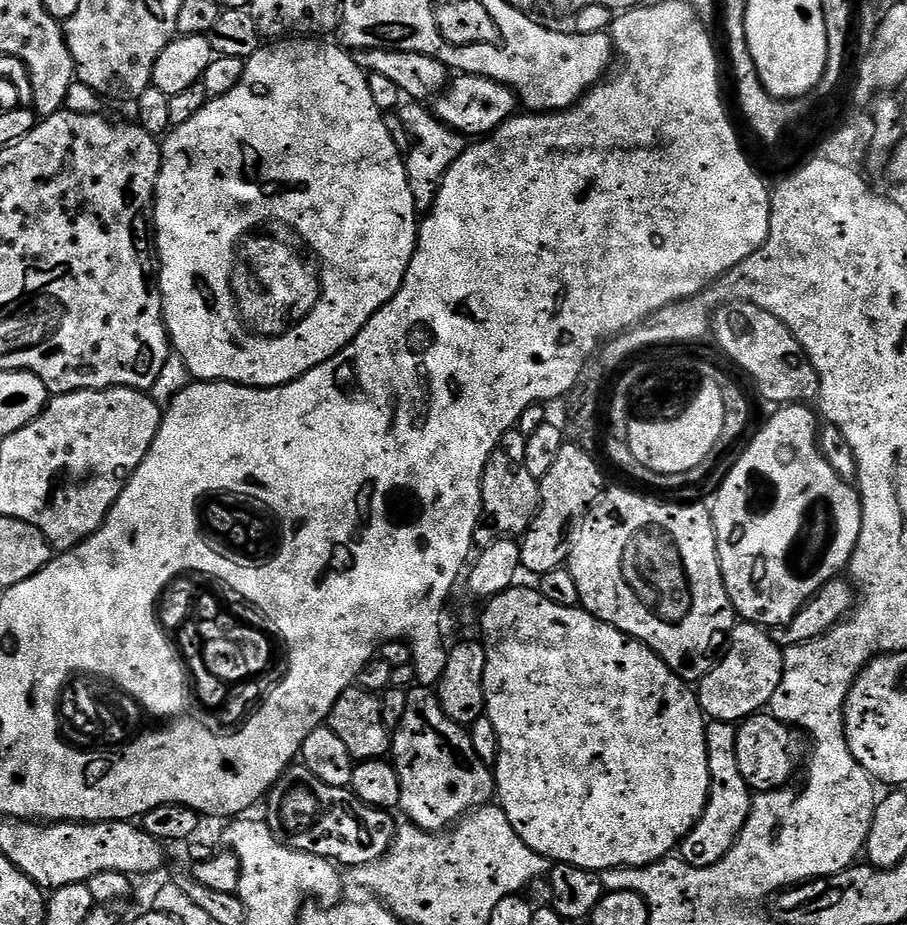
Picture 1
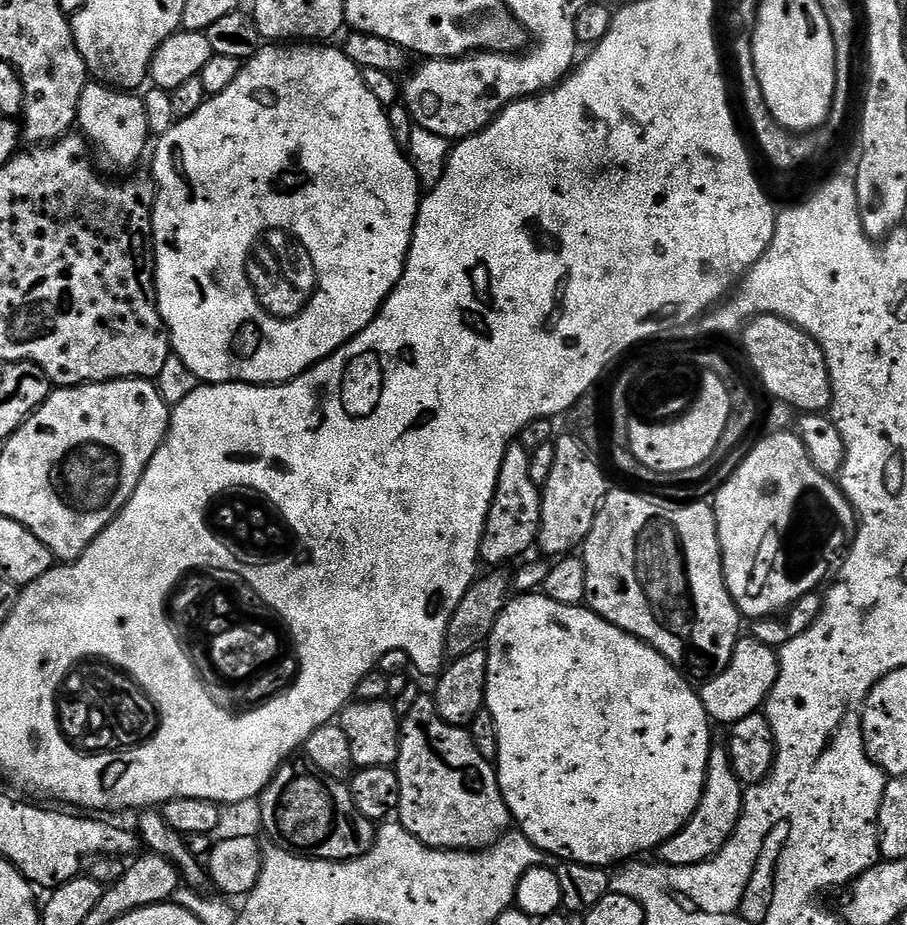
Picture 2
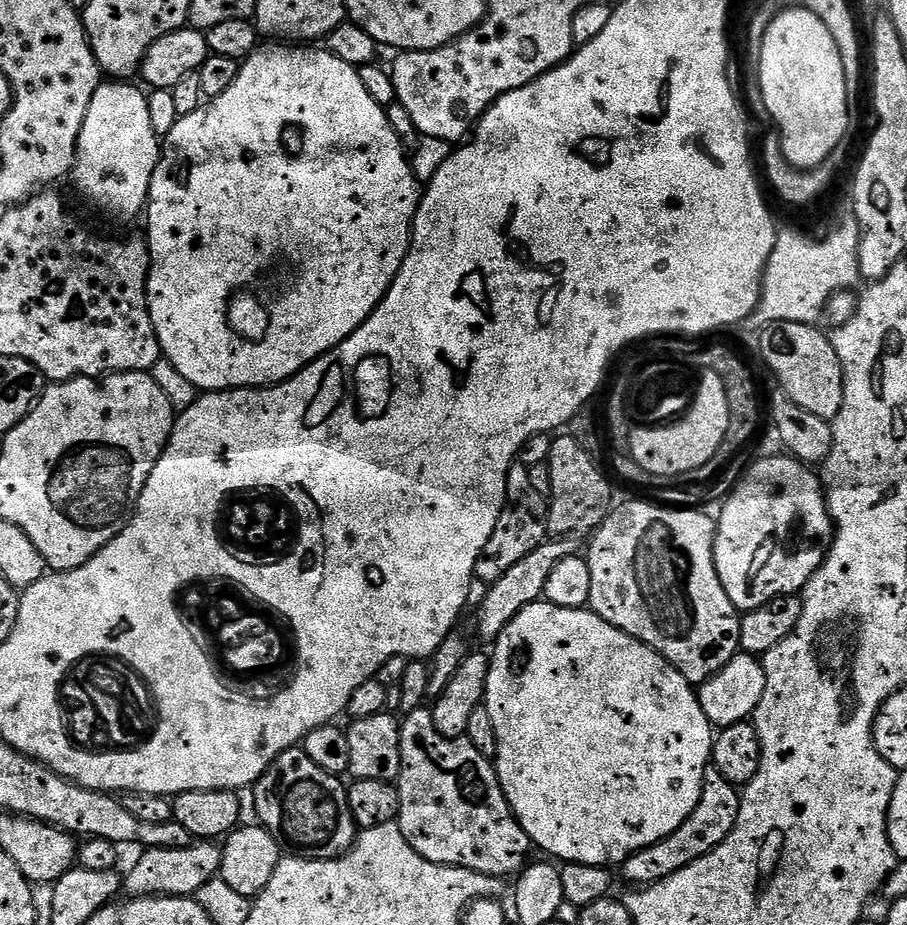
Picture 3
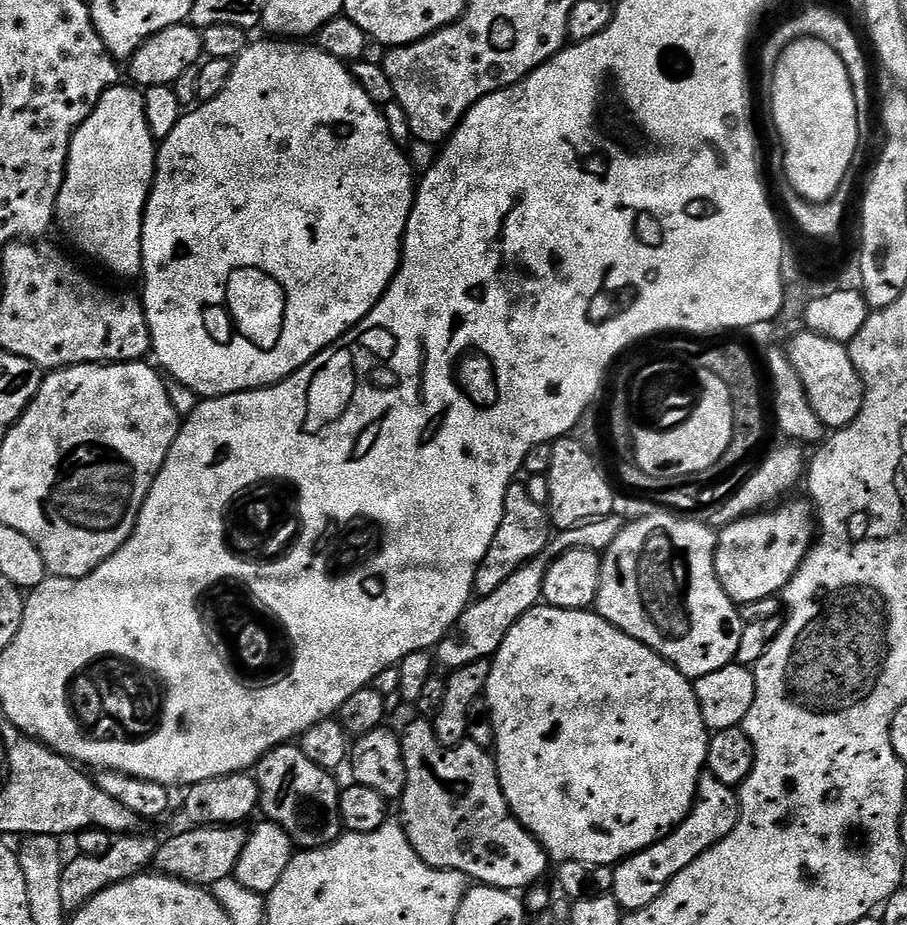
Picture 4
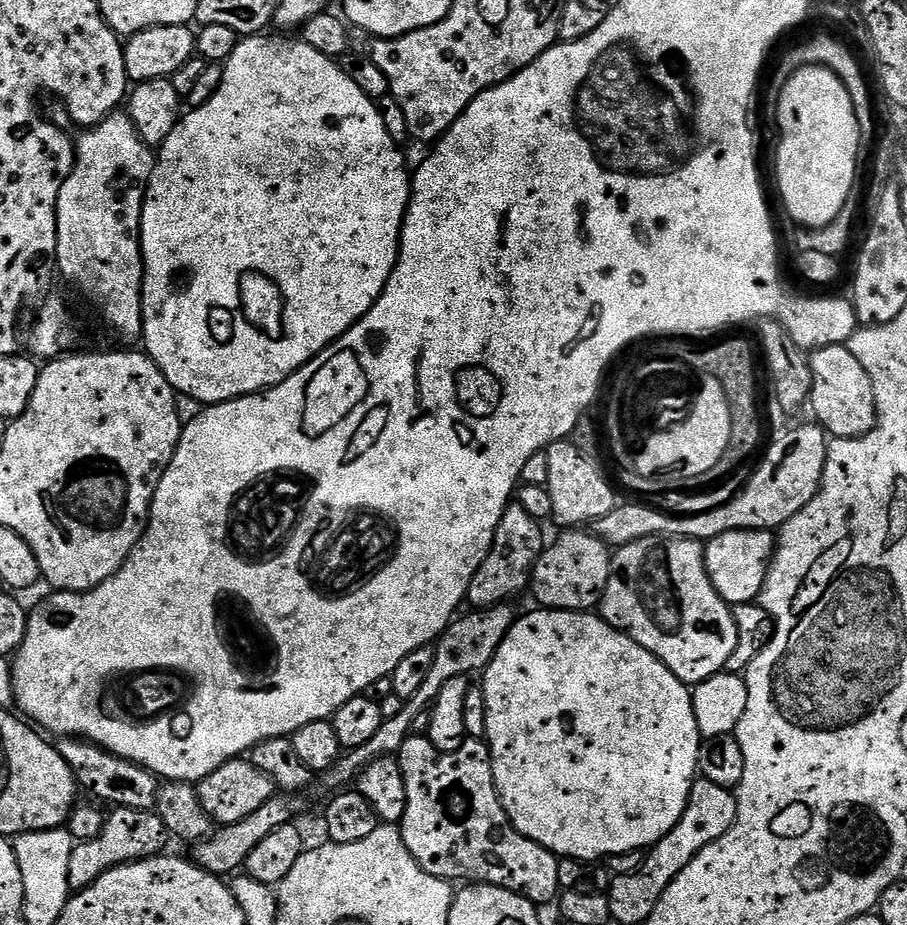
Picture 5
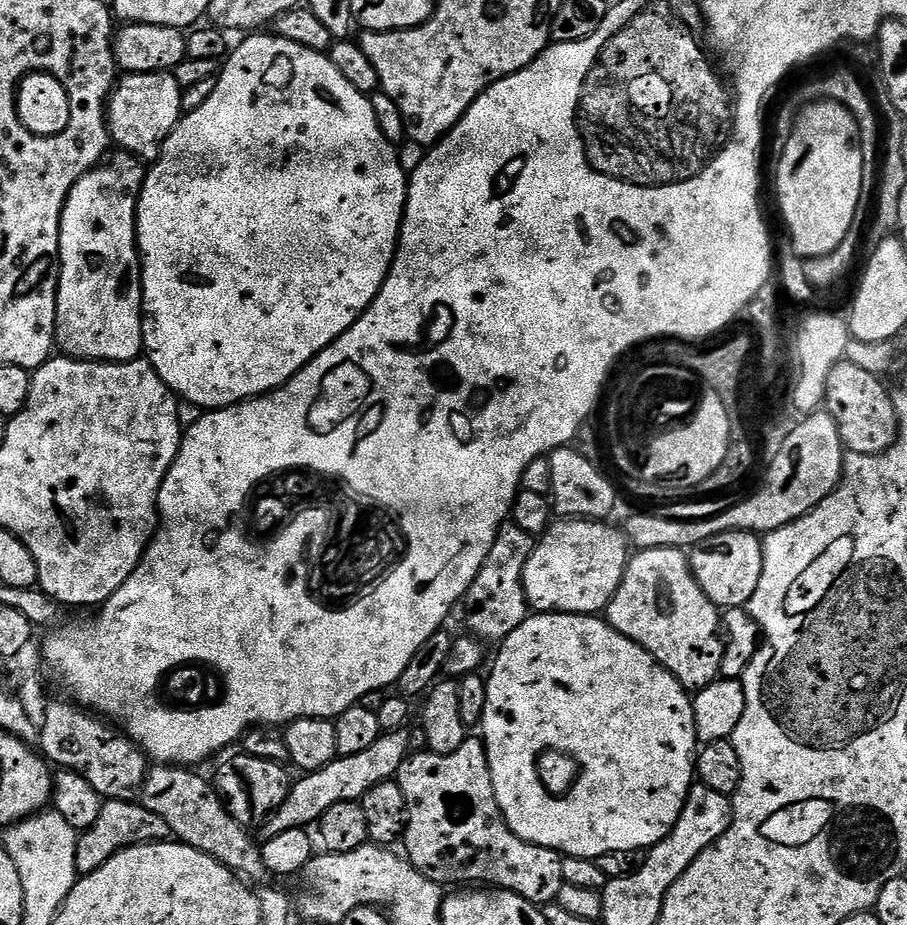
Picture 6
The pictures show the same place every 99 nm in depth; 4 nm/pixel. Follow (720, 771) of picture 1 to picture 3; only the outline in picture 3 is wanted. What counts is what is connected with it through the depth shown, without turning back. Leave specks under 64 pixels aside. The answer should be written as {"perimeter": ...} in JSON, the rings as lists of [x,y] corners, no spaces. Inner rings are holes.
{"perimeter":[[[709,767],[704,775],[704,789],[702,798],[698,798],[698,806],[694,806],[694,814],[682,822],[674,834],[670,834],[662,842],[636,852],[629,860],[624,861],[622,871],[632,886],[647,886],[657,884],[667,876],[673,876],[678,870],[690,866],[698,858],[710,854],[734,830],[734,822],[738,822],[741,789],[735,784],[726,782],[722,774],[713,767]]]}

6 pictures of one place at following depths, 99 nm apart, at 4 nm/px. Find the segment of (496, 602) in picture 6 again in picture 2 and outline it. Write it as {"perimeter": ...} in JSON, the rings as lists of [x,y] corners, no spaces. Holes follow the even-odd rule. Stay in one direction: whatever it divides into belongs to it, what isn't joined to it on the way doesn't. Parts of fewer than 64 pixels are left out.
{"perimeter":[[[513,442],[506,450],[506,458],[502,458],[494,502],[480,543],[480,560],[492,564],[488,566],[508,566],[504,564],[519,561],[523,552],[533,551],[542,518],[542,488],[530,478],[531,461],[531,455],[518,442]]]}

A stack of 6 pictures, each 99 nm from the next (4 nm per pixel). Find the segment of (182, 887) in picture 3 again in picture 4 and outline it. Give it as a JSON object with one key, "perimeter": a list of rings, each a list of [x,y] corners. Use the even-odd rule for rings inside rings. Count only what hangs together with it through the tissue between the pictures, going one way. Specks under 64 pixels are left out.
{"perimeter":[[[230,824],[219,828],[192,826],[189,832],[180,832],[168,841],[161,843],[156,850],[154,868],[157,873],[175,876],[187,884],[196,884],[200,888],[211,889],[214,882],[233,875],[238,866],[238,857],[242,846],[246,846],[249,829],[239,824]]]}

